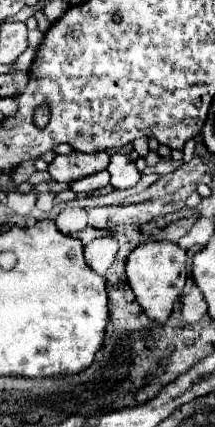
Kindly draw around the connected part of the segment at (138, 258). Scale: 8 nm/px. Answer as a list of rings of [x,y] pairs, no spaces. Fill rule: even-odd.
[[[145,243],[131,251],[127,257],[127,279],[129,285],[137,297],[137,303],[143,307],[147,317],[157,321],[159,325],[165,325],[175,301],[179,299],[185,279],[187,279],[187,255],[185,251],[175,243]]]

